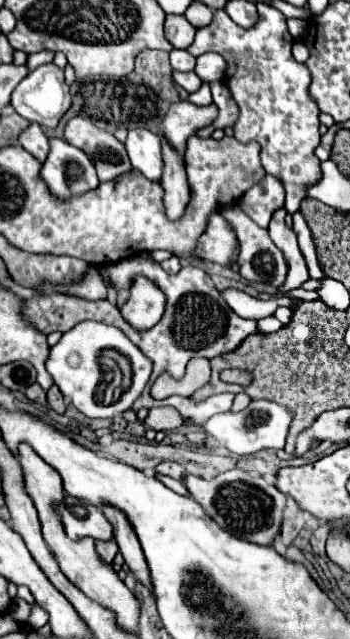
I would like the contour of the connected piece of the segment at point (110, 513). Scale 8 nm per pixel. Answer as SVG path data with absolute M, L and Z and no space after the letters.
M103 504L101 506L105 518L113 524L115 528L115 540L119 544L119 550L125 558L125 564L129 566L129 570L135 574L135 578L145 584L149 588L149 568L147 568L147 562L145 562L145 556L143 556L143 550L141 550L141 544L137 540L137 534L135 530L131 528L125 512L121 512L119 508L111 506L111 504Z

